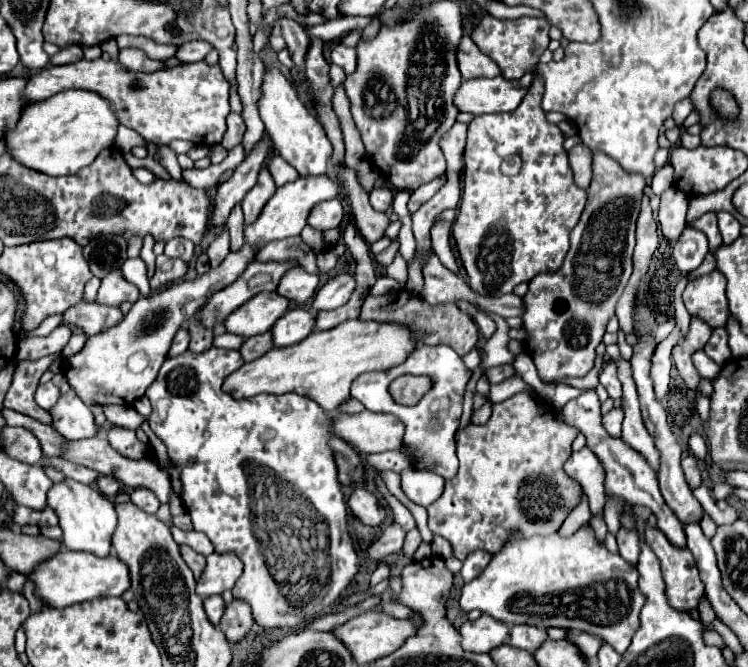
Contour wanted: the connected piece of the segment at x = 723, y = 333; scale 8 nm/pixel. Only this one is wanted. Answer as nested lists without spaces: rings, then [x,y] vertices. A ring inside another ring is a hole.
[[[726,328],[714,330],[712,338],[704,346],[704,352],[720,366],[724,365],[726,360],[730,360],[732,352],[730,352],[730,346],[728,346],[728,330]]]

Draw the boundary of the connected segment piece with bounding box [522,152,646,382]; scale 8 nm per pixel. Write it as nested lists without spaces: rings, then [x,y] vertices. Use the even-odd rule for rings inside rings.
[[[594,152],[592,170],[594,176],[588,186],[588,202],[580,222],[574,226],[570,234],[570,250],[564,258],[564,264],[556,272],[542,272],[534,276],[530,280],[530,290],[524,296],[526,312],[522,320],[524,320],[524,328],[530,334],[530,338],[524,342],[524,350],[532,356],[542,382],[554,382],[560,378],[580,378],[588,374],[588,370],[594,366],[596,346],[602,342],[606,324],[614,316],[616,302],[622,296],[634,268],[632,264],[634,230],[636,230],[640,198],[644,194],[646,182],[638,174],[624,172],[614,158],[602,152]],[[550,340],[556,342],[554,348],[548,346]]]

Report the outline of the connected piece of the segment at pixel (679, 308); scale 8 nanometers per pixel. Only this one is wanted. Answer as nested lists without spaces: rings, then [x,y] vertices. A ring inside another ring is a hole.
[[[688,274],[684,275],[680,282],[676,285],[674,289],[674,300],[673,300],[673,308],[674,315],[676,319],[676,327],[680,329],[682,335],[685,337],[691,321],[691,316],[686,310],[683,300],[682,293],[688,283]]]

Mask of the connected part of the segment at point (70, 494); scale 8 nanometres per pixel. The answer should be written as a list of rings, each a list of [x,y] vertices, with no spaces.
[[[64,478],[56,482],[48,492],[48,506],[58,514],[60,528],[64,530],[62,544],[68,550],[84,550],[96,556],[110,554],[110,536],[116,528],[116,512],[114,504],[96,488],[80,484],[72,478]]]

